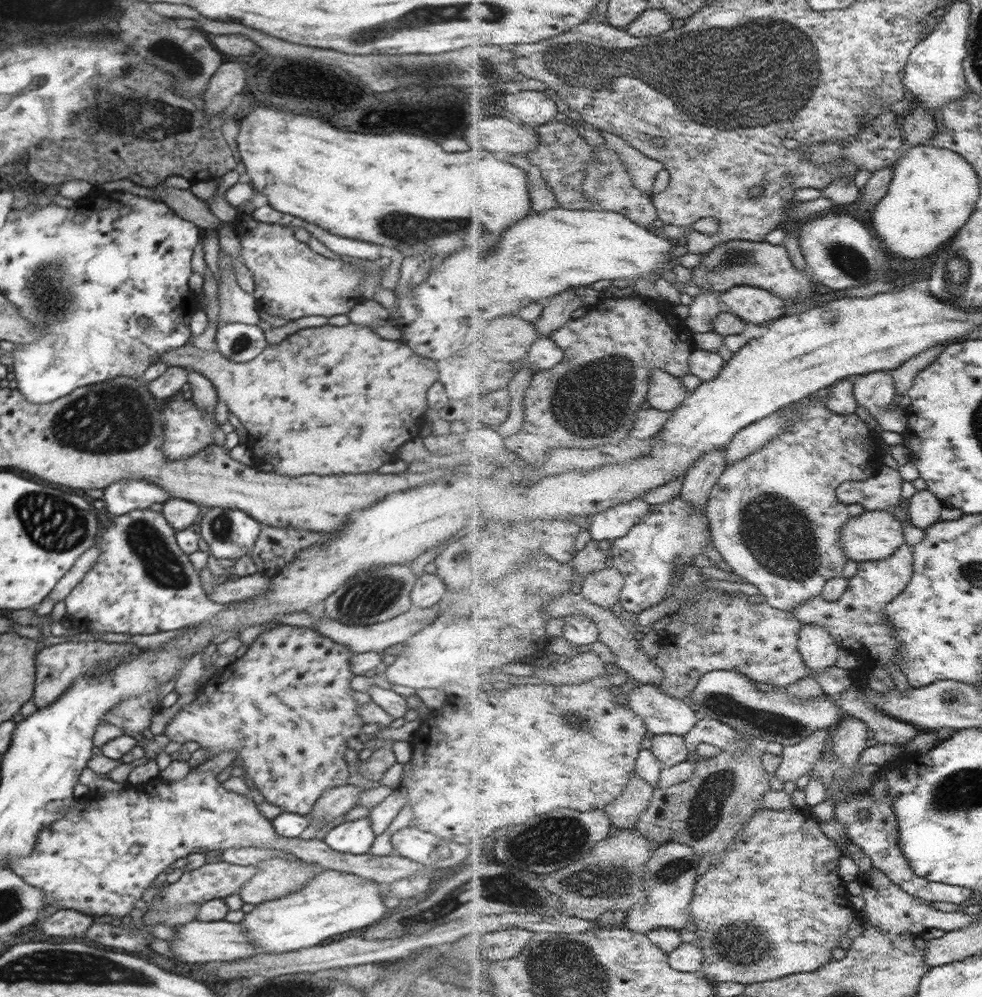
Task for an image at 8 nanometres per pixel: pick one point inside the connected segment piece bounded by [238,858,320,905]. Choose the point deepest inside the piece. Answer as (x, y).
(275, 877)

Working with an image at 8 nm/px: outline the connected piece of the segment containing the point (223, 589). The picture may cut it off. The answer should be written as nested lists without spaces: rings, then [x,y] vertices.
[[[254,573],[245,577],[237,576],[234,581],[225,581],[216,585],[209,593],[209,597],[218,604],[228,604],[238,600],[246,600],[251,596],[258,596],[269,589],[269,577]]]

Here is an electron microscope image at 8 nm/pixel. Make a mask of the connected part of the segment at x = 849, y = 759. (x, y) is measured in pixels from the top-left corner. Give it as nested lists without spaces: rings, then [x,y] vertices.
[[[848,716],[833,729],[833,748],[838,759],[846,765],[856,765],[862,753],[868,749],[868,732],[871,728],[866,720]]]

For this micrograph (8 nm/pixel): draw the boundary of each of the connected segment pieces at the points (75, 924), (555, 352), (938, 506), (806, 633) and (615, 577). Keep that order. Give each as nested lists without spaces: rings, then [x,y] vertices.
[[[59,908],[44,919],[41,930],[48,936],[82,937],[92,925],[91,915]]]
[[[540,337],[531,348],[528,366],[535,375],[556,368],[566,358],[566,351],[552,337]]]
[[[928,489],[914,493],[907,504],[909,522],[923,530],[938,521],[944,506],[943,502]]]
[[[805,624],[801,630],[800,647],[813,673],[824,672],[841,658],[840,643],[826,627]]]
[[[608,567],[589,574],[580,593],[584,594],[586,599],[591,602],[612,609],[612,606],[621,602],[626,583],[627,580],[618,567]]]

